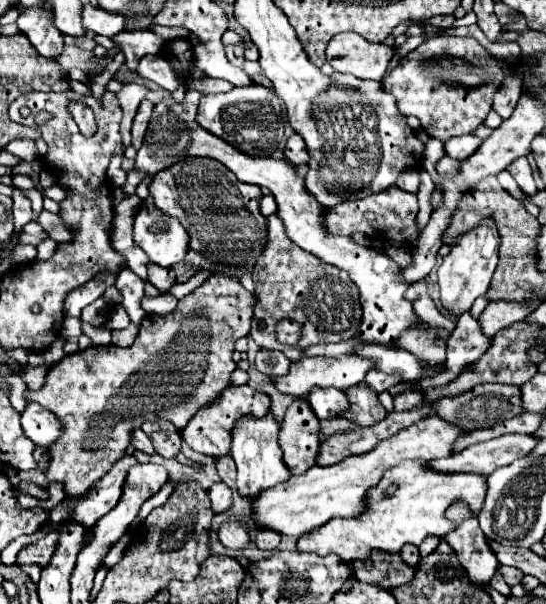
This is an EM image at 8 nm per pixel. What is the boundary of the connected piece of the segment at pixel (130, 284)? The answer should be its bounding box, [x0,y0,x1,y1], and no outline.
[116,269,146,325]

